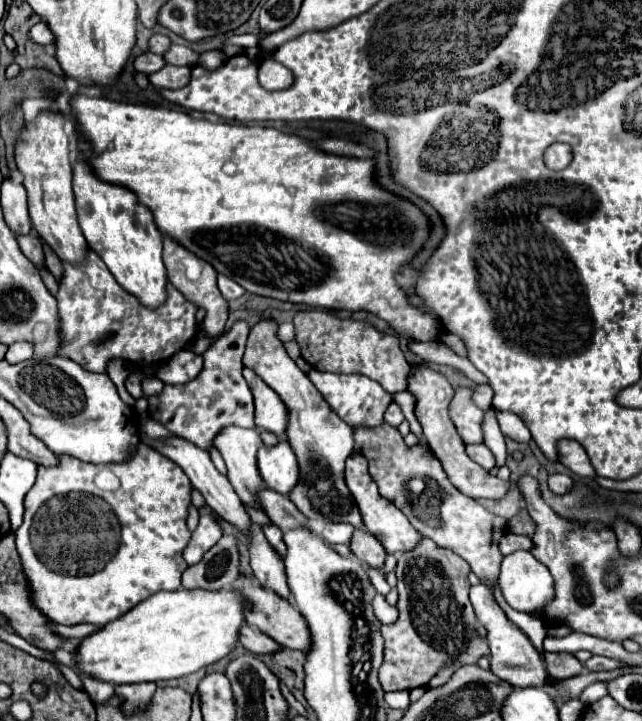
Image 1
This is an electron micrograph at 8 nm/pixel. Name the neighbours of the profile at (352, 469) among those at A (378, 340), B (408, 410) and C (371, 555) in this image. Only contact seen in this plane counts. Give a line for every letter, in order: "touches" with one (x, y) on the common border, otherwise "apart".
A: apart
B: apart
C: touches (377, 540)

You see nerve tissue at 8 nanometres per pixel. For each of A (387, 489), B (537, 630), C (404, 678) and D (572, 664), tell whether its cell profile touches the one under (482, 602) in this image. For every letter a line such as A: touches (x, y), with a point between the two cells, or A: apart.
A: touches (486, 587)
B: touches (516, 625)
C: touches (472, 606)
D: touches (547, 670)

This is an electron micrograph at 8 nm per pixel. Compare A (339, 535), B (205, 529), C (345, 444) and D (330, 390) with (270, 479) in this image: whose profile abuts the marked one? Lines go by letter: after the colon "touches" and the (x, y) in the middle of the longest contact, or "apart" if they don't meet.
A: apart
B: apart
C: touches (298, 466)
D: apart

